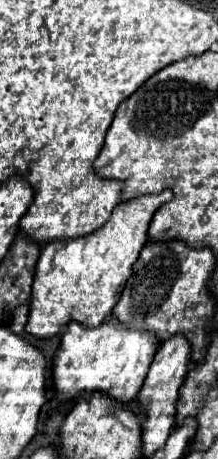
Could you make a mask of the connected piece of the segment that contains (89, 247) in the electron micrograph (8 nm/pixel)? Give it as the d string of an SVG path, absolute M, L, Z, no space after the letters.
M163 191L159 195L143 195L119 203L109 221L89 237L47 243L37 261L25 331L39 339L49 339L55 337L69 321L77 321L85 327L101 325L109 317L125 281L133 273L133 263L147 243L147 229L155 211L171 197L171 191Z

